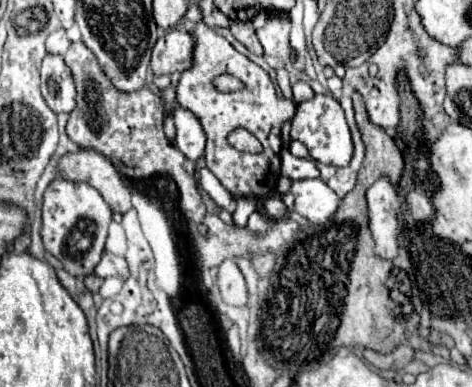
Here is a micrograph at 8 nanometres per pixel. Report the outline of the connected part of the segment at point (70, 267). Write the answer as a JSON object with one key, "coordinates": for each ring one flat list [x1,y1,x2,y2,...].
{"coordinates":[[55,178,43,196,43,228,41,238,45,250,61,260,63,268,77,278,85,278,93,274,95,266,101,260,107,228,113,220,113,212,103,200,103,196,81,182,67,182]]}

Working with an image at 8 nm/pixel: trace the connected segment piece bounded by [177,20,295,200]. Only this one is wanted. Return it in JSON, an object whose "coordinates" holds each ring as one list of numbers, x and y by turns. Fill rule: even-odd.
{"coordinates":[[199,20,193,28,193,64,191,68,181,72,179,84,177,84,177,102,185,110,193,112,207,136,207,148,205,148,205,160,207,168,219,178,219,182,233,194,233,196,253,196,257,200,267,198,267,194,273,192,277,178,279,178,279,150,281,150,281,126,293,118,295,114,295,102,277,98,275,88,263,68,259,68,255,62,239,54,221,34,211,30,203,20],[217,74,233,74,243,82,245,88,229,94,221,94,213,88,213,78],[243,126,247,128,263,146,261,154,245,154,229,146,227,134]]}

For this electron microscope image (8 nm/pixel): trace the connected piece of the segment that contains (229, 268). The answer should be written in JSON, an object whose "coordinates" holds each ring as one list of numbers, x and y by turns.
{"coordinates":[[225,260,219,266,219,274,217,274,217,286,221,290,221,296,227,304,233,306,243,306,247,302,247,286,245,286,245,278,241,274,241,270,237,268,237,264,233,260]]}

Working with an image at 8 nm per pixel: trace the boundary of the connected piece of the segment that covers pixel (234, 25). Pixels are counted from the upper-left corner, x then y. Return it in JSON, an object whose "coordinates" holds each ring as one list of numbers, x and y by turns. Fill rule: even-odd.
{"coordinates":[[231,22,229,30,249,52,253,52,257,56,263,56,263,48,261,48,261,44,255,36,255,30,253,30,251,22]]}

